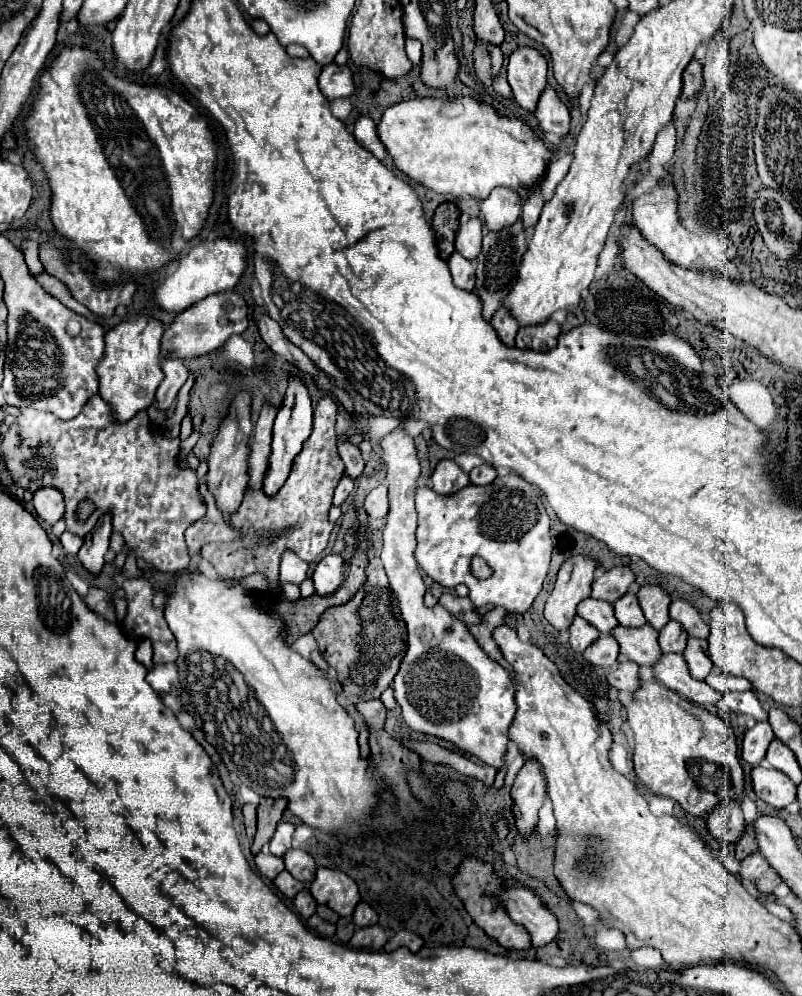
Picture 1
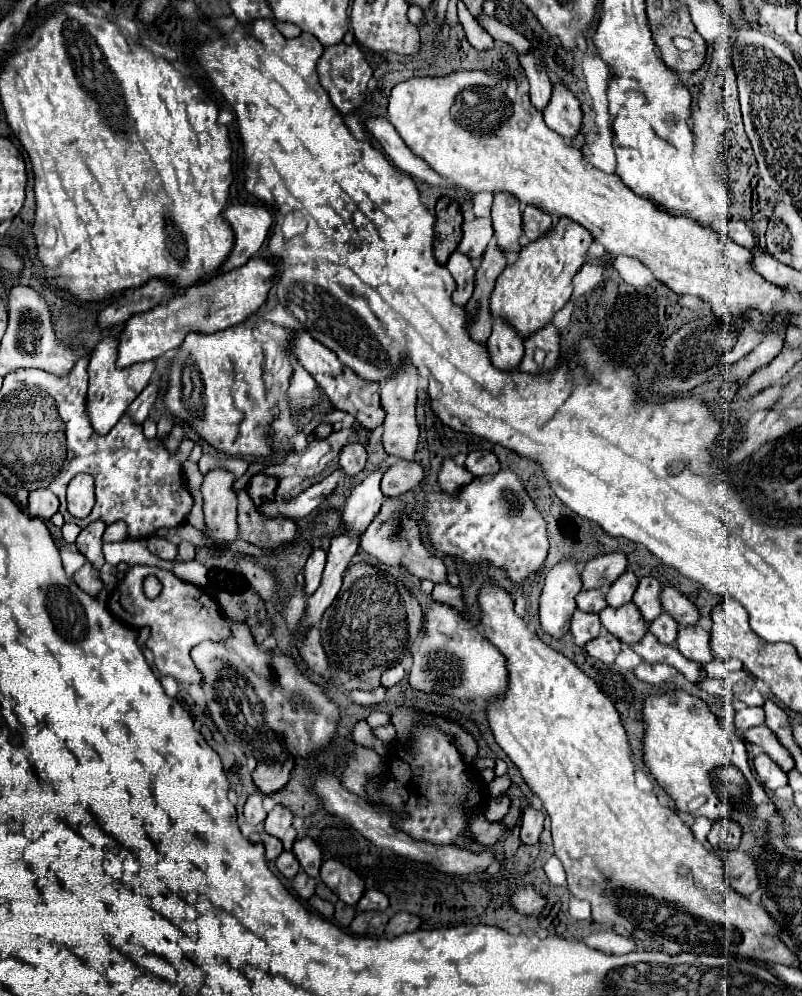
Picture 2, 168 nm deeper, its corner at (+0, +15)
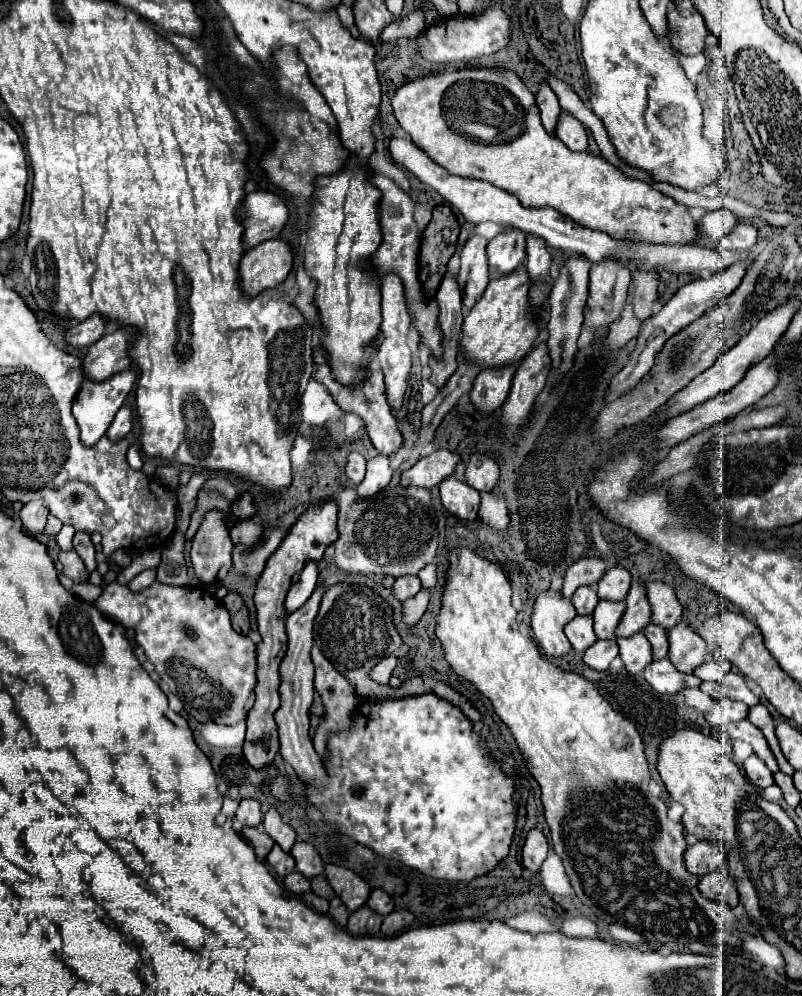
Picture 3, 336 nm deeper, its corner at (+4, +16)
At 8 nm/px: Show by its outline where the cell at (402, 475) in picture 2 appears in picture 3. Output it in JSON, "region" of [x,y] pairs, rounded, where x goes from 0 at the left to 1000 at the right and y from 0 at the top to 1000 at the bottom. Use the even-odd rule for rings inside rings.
{"region":[[[544,452],[541,456],[524,460],[511,472],[504,472],[499,476],[499,486],[506,488],[526,488],[539,490],[549,486],[554,480],[566,476],[566,468],[574,462],[569,454],[561,452]]]}

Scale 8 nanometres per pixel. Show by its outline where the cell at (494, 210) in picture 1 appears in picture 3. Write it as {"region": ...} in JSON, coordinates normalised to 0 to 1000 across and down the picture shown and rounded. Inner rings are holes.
{"region":[[[631,229],[608,243],[608,263],[618,267],[621,275],[638,273],[656,261],[656,237],[643,229]]]}

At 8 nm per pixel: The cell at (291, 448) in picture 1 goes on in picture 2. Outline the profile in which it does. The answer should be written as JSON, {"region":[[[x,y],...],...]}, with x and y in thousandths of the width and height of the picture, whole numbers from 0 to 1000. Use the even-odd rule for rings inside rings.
{"region":[[[317,477],[309,485],[309,497],[319,507],[329,507],[342,503],[342,493],[347,489],[347,481],[332,477]]]}

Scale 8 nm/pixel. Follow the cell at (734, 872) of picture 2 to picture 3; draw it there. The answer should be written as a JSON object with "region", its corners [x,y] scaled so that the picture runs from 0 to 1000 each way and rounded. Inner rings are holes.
{"region":[[[895,871],[893,876],[878,878],[870,890],[873,890],[873,896],[885,904],[905,904],[913,912],[918,912],[923,906],[915,882],[910,880],[908,871]]]}

